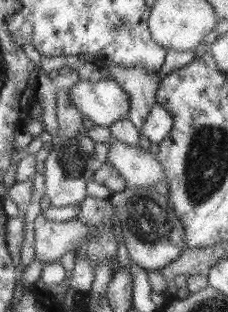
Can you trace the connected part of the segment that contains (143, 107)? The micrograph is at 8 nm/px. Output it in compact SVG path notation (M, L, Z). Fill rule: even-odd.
M114 63L97 68L97 79L115 80L130 97L127 117L138 130L145 123L152 107L157 103L156 91L161 78L158 72L144 67L125 67Z

